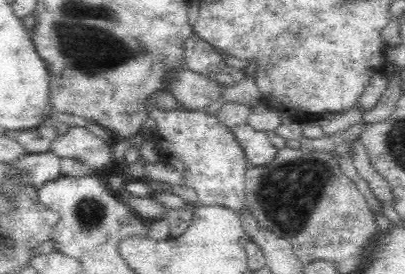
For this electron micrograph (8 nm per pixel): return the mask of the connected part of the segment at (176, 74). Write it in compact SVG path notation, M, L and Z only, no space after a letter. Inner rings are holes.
M185 67L167 69L165 75L161 77L159 89L163 93L169 93L183 109L191 109L191 111L203 111L207 105L215 103L223 93L217 81Z

